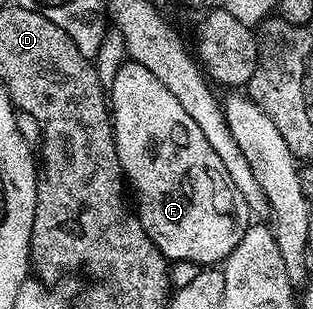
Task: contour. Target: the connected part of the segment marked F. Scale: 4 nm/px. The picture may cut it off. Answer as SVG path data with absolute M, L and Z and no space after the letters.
M125 60L117 68L109 84L109 105L123 176L133 191L133 202L141 224L155 247L172 263L200 262L198 265L203 268L222 263L233 248L241 244L241 236L245 236L253 224L253 215L249 204L245 204L245 196L241 196L241 188L237 188L233 176L225 172L225 164L221 164L221 156L213 152L213 144L209 144L205 132L201 132L193 116L181 108L177 96L173 96L173 92L169 92L153 72L149 72L149 68L134 60Z

